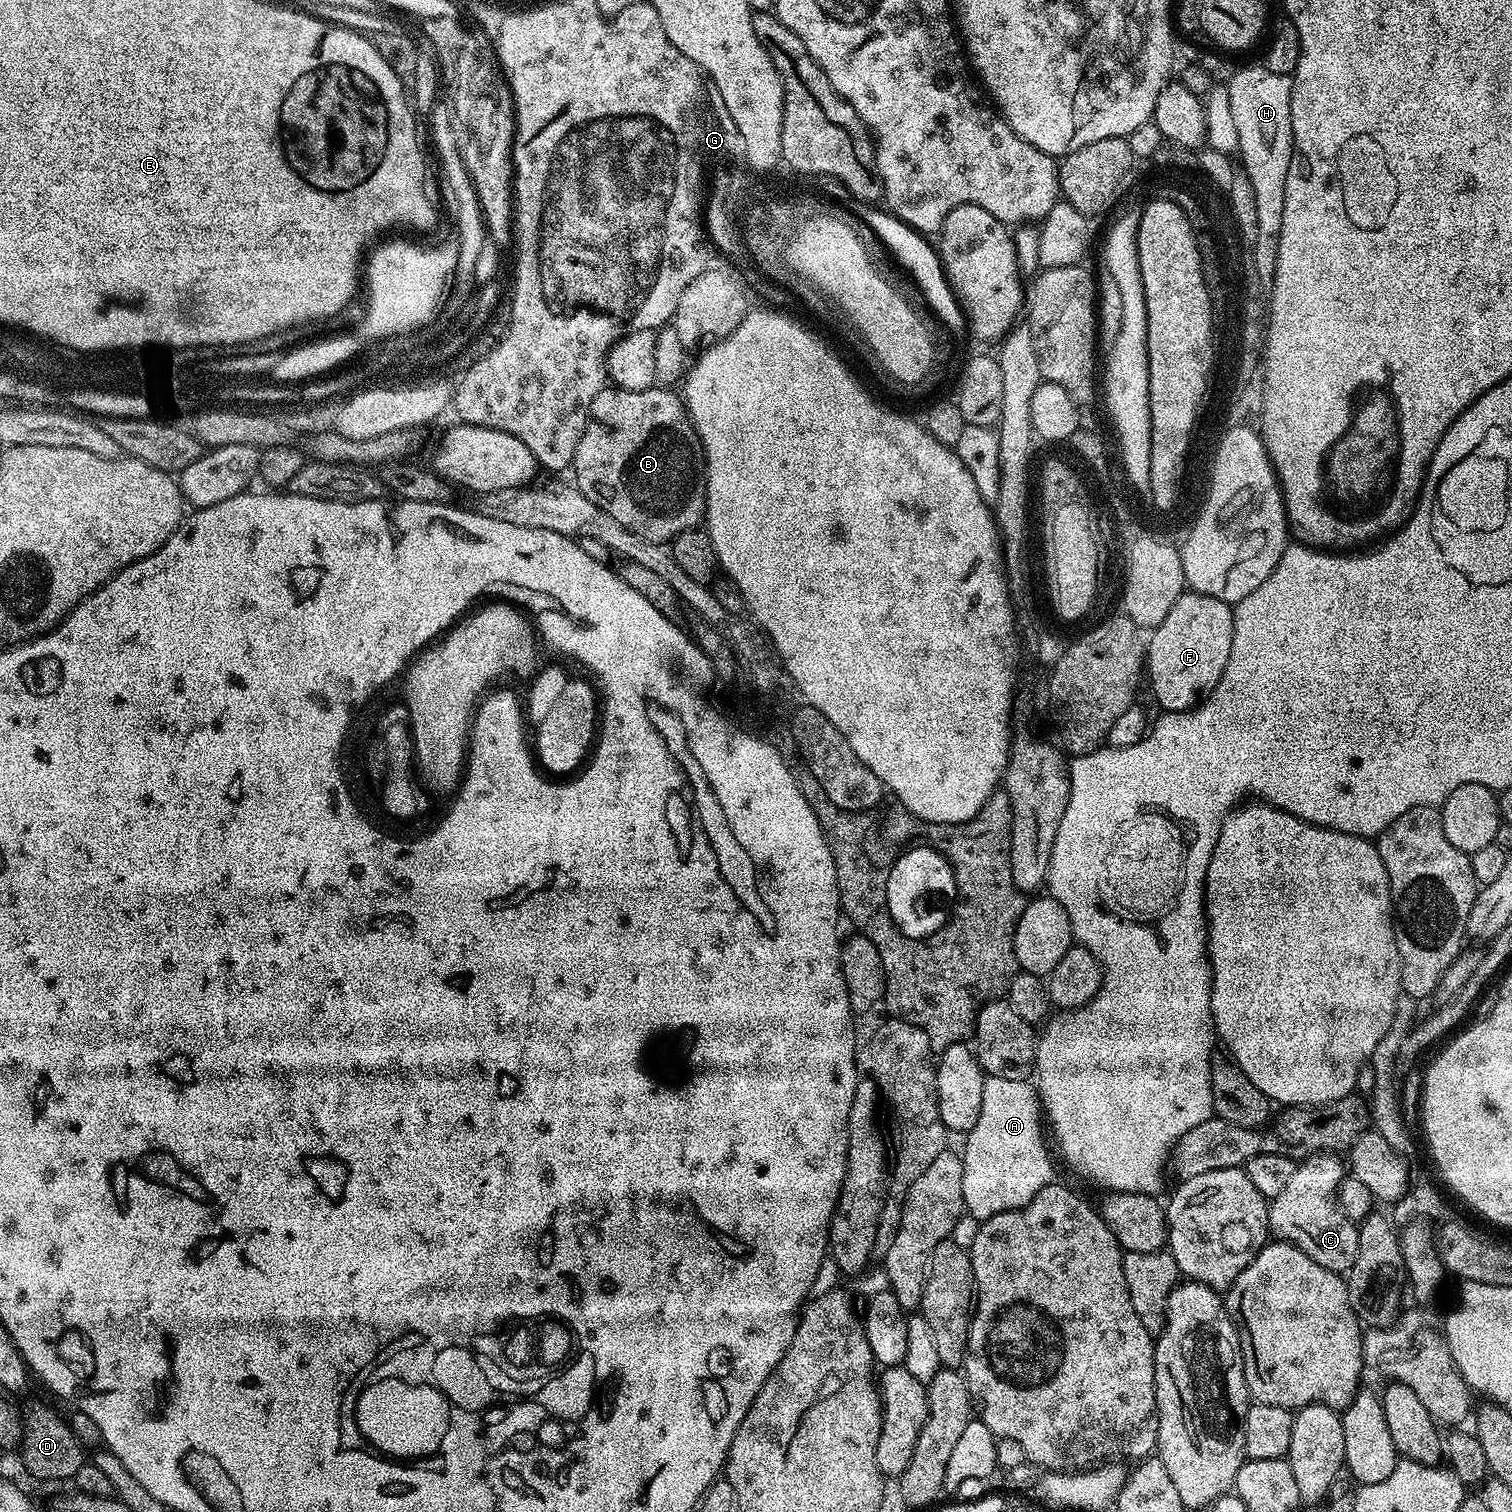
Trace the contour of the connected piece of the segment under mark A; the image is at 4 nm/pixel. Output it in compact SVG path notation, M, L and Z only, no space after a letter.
M988 1076L982 1086L982 1114L978 1114L978 1126L974 1126L974 1130L967 1133L968 1140L962 1147L962 1159L965 1164L965 1177L963 1179L963 1190L965 1190L964 1206L967 1215L973 1216L976 1222L988 1220L994 1214L1002 1214L1009 1212L1015 1208L1024 1208L1034 1198L1034 1194L1038 1194L1038 1190L1042 1190L1046 1185L1053 1183L1052 1176L1052 1160L1048 1157L1048 1148L1044 1145L1044 1136L1040 1133L1040 1120L1042 1124L1042 1105L1038 1099L1038 1093L1028 1080L1011 1080L1010 1078L998 1078L997 1076Z

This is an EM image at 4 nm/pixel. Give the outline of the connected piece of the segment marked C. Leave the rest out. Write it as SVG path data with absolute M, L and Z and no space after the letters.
M1313 1154L1296 1165L1290 1182L1282 1192L1271 1197L1268 1206L1268 1226L1277 1241L1293 1244L1302 1254L1314 1258L1318 1266L1331 1272L1347 1273L1358 1254L1359 1227L1346 1219L1336 1198L1336 1190L1346 1175L1336 1154Z

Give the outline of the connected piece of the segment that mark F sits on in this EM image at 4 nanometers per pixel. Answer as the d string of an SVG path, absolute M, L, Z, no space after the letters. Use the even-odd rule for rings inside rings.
M1185 590L1178 598L1178 602L1174 602L1174 606L1170 606L1170 614L1166 614L1166 618L1162 618L1162 622L1157 628L1151 629L1149 638L1146 640L1146 680L1152 683L1152 696L1161 704L1164 712L1185 712L1187 708L1194 708L1209 692L1212 691L1214 685L1222 678L1222 670L1226 670L1226 662L1230 658L1230 642L1234 634L1234 626L1232 625L1233 605L1222 602L1218 598L1210 598L1206 594L1198 594L1191 590Z

